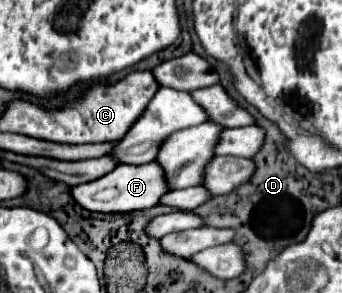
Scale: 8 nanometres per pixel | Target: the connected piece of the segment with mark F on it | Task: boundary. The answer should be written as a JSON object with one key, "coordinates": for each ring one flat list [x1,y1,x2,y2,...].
{"coordinates":[[145,163,139,167,133,165,117,165,117,169,109,171,97,181,81,183,77,187,71,187,73,199,87,211,97,211,97,213,129,213,129,211,139,211,139,209,149,209,155,207,159,197,167,191,167,181,165,173,157,163]]}

